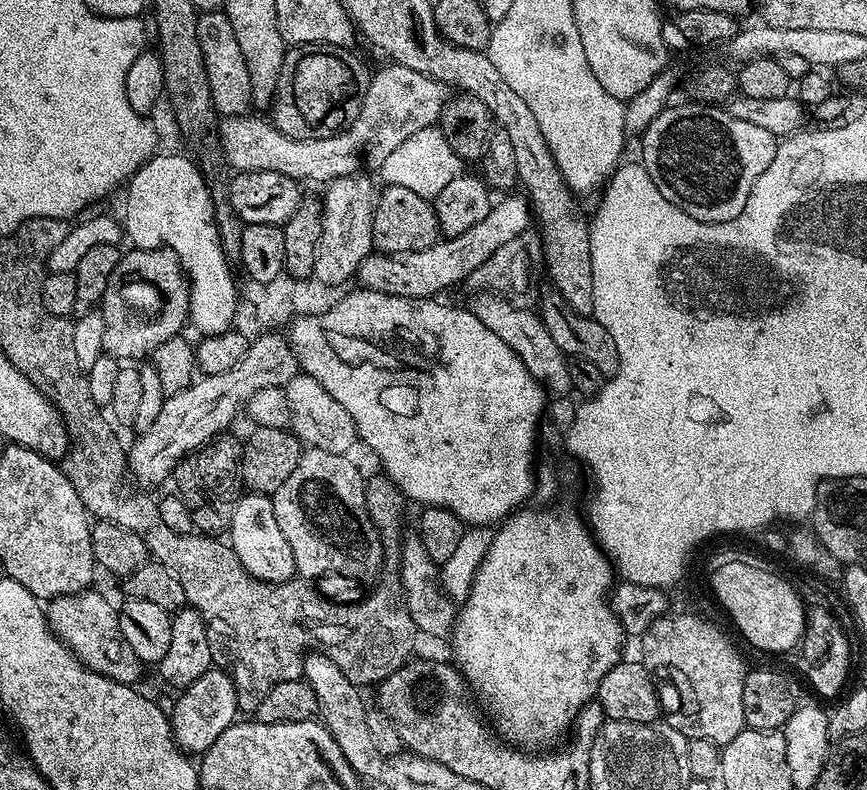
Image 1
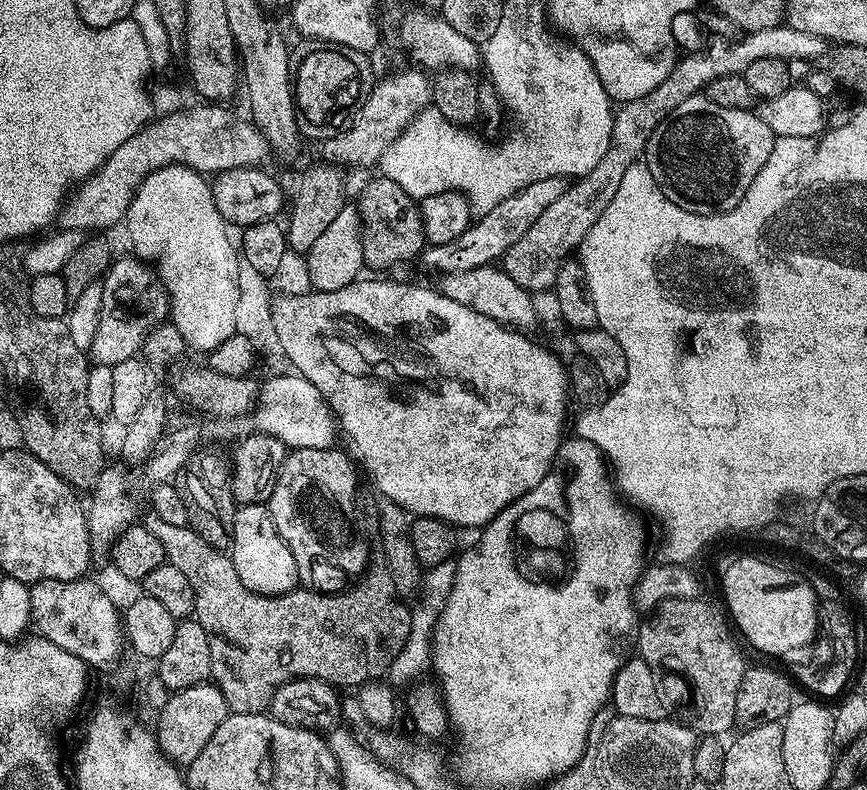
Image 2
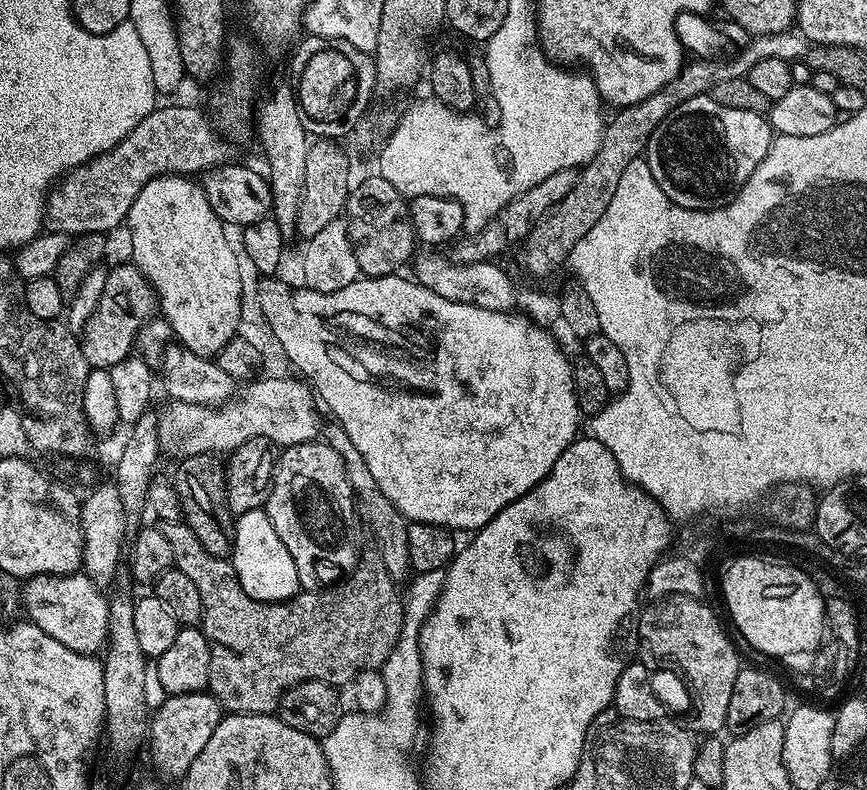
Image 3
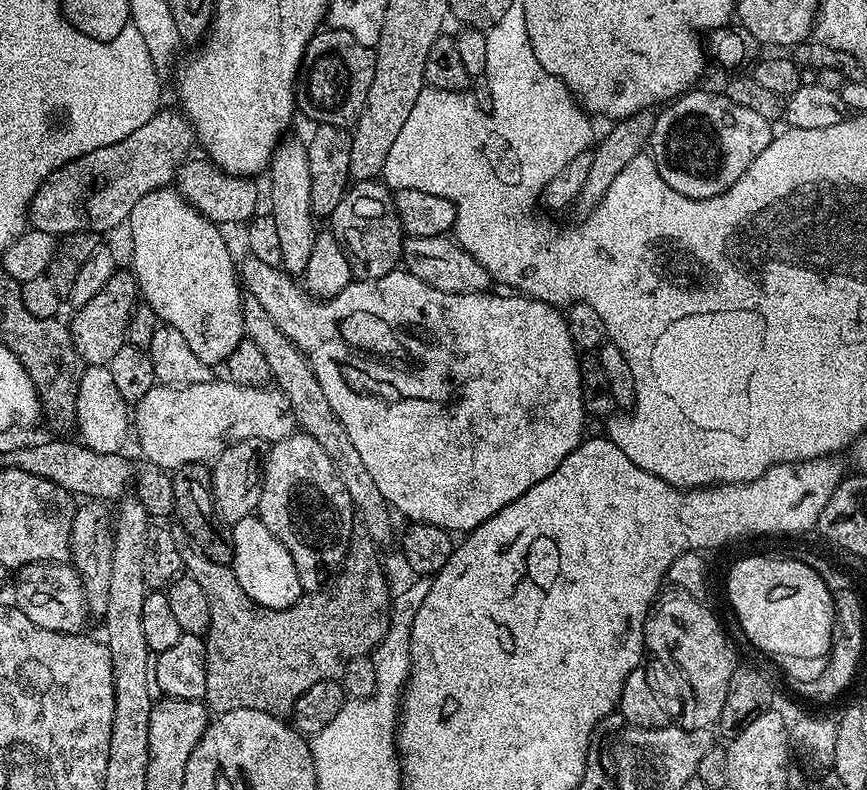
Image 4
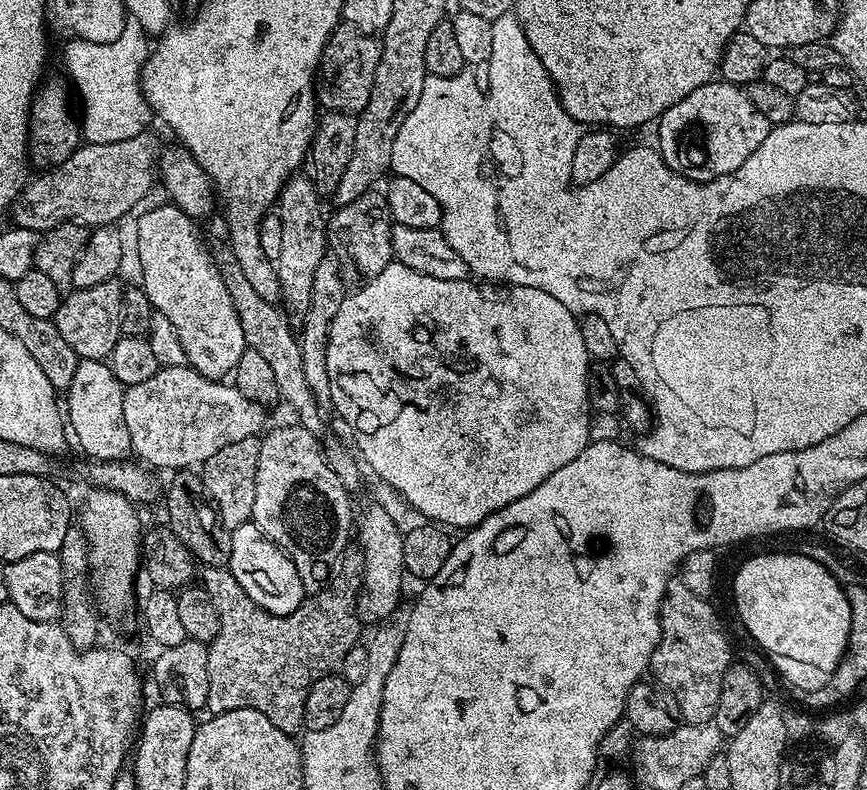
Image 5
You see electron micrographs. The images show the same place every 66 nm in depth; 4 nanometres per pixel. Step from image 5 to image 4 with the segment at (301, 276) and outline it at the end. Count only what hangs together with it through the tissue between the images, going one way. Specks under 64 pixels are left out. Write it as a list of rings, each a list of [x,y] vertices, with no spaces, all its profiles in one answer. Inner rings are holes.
[[[285,139],[272,158],[272,207],[270,213],[278,230],[279,245],[282,246],[281,265],[289,274],[302,274],[306,264],[310,262],[310,254],[314,251],[314,242],[318,235],[317,217],[312,215],[312,199],[310,198],[310,162],[308,150],[303,139]]]

